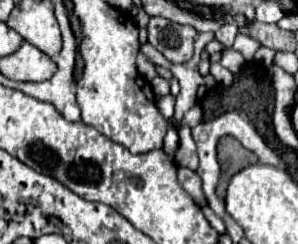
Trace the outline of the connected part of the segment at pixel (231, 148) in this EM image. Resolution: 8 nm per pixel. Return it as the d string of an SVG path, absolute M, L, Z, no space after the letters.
M221 137L217 143L217 159L221 165L221 177L217 185L219 199L225 199L225 189L229 179L249 165L249 151L233 137Z

